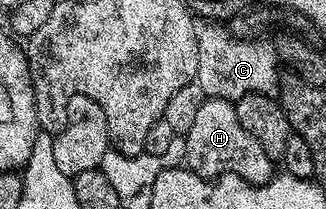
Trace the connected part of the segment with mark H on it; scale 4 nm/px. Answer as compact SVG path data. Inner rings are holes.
M205 98L202 109L198 109L198 114L194 116L194 125L190 125L183 141L188 170L203 179L215 181L227 173L259 185L269 183L274 178L274 161L266 153L266 149L262 149L262 145L258 145L258 141L254 141L254 137L250 137L246 129L242 129L242 121L238 121L233 100Z

